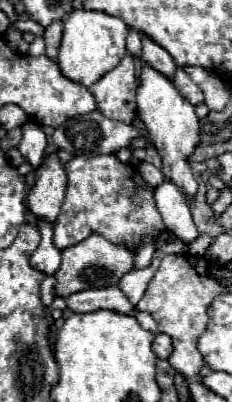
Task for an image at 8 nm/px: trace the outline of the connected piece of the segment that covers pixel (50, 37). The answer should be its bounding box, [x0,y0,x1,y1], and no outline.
[44,21,62,59]

